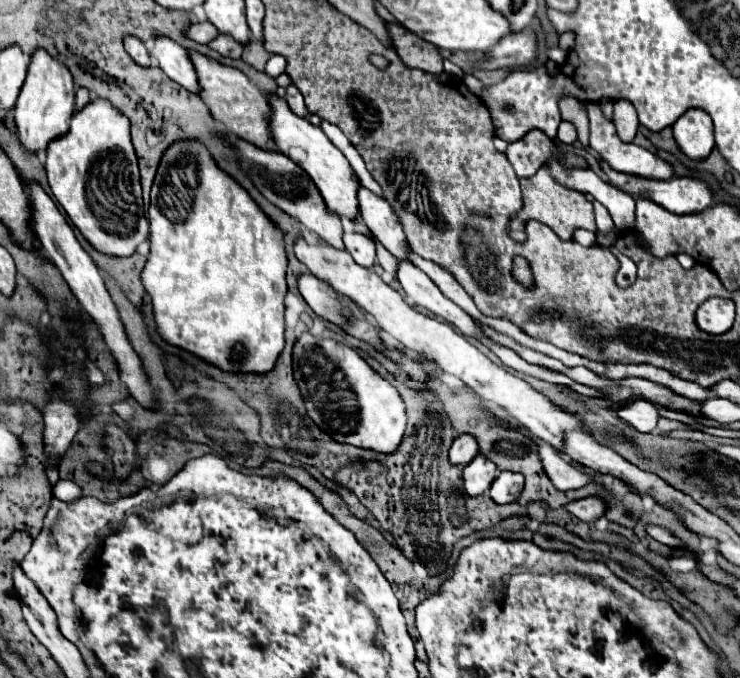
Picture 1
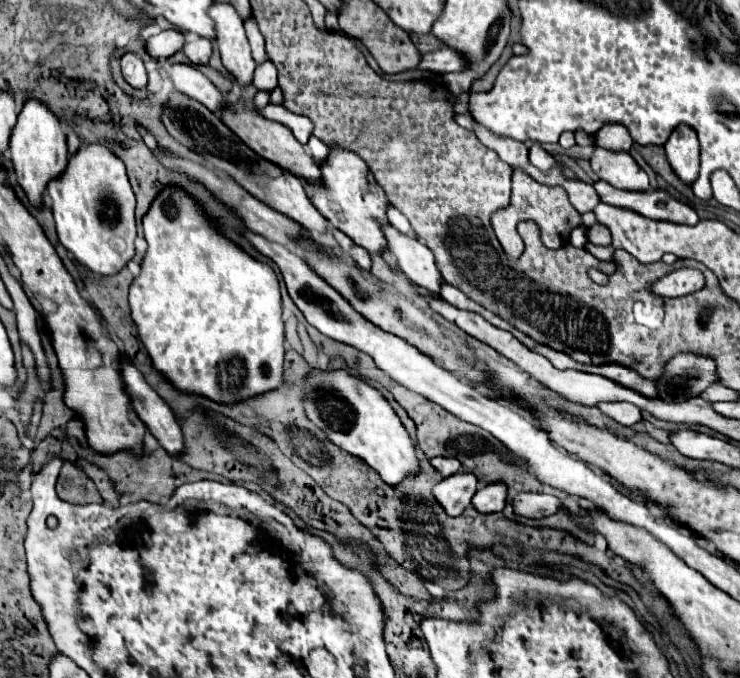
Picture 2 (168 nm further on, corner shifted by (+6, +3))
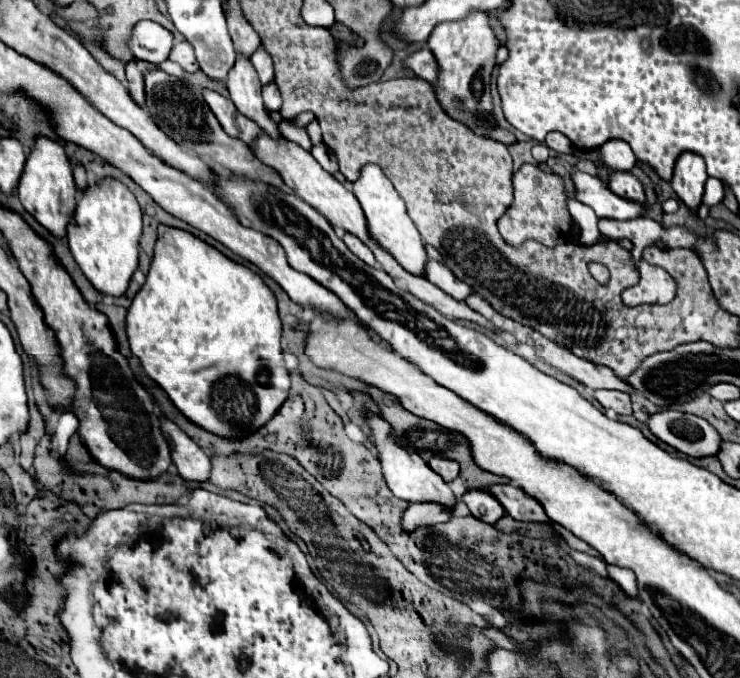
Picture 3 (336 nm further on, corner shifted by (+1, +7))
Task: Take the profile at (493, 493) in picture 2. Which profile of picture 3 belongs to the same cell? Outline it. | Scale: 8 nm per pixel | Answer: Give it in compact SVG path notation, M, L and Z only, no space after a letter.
M467 490L461 500L477 520L483 520L487 524L495 524L505 514L503 506L497 504L497 500L485 490Z

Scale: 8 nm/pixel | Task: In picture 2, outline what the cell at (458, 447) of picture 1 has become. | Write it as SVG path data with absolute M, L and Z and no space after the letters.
M436 456L436 458L432 458L430 462L432 462L432 466L434 466L434 468L438 468L444 476L452 476L452 474L456 474L456 472L460 470L458 460L448 458L448 456Z

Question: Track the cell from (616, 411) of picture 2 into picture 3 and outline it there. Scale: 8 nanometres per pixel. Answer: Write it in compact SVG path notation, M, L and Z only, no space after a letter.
M595 390L593 394L597 398L597 402L603 408L611 408L617 414L631 414L631 400L625 392L619 390Z

